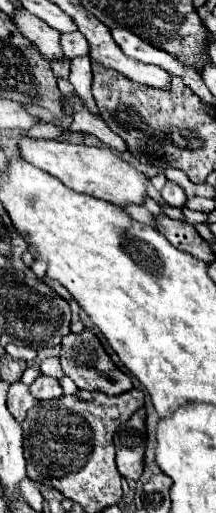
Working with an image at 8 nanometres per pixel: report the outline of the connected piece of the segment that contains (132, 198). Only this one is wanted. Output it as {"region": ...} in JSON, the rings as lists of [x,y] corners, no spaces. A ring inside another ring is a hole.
{"region":[[[21,138],[19,148],[21,148],[21,156],[27,162],[59,178],[67,188],[75,192],[107,200],[119,208],[127,208],[131,204],[137,206],[145,204],[149,178],[143,172],[139,172],[135,166],[125,162],[121,156],[117,156],[113,150],[91,148],[85,144],[57,142],[57,140],[35,140],[35,138]]]}

